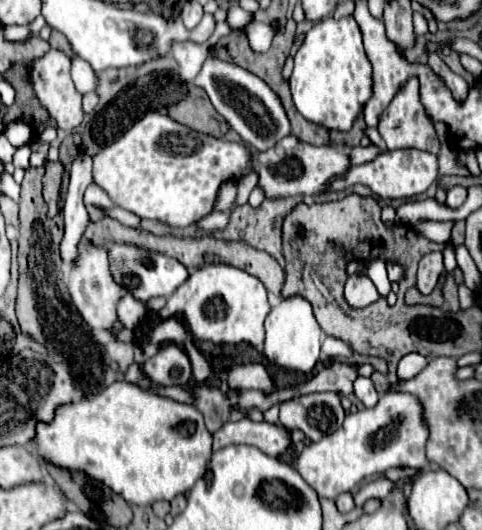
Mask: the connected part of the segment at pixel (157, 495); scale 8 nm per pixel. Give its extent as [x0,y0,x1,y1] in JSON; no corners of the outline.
[29,380,211,506]

